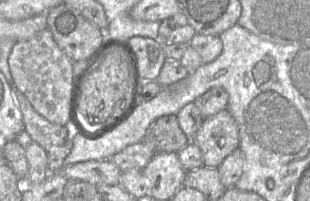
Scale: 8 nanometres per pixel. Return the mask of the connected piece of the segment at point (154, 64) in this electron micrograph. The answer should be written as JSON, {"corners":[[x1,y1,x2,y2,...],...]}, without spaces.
{"corners":[[141,36,131,37,129,43,137,56,140,83,157,80,166,60,163,45,172,43]]}

